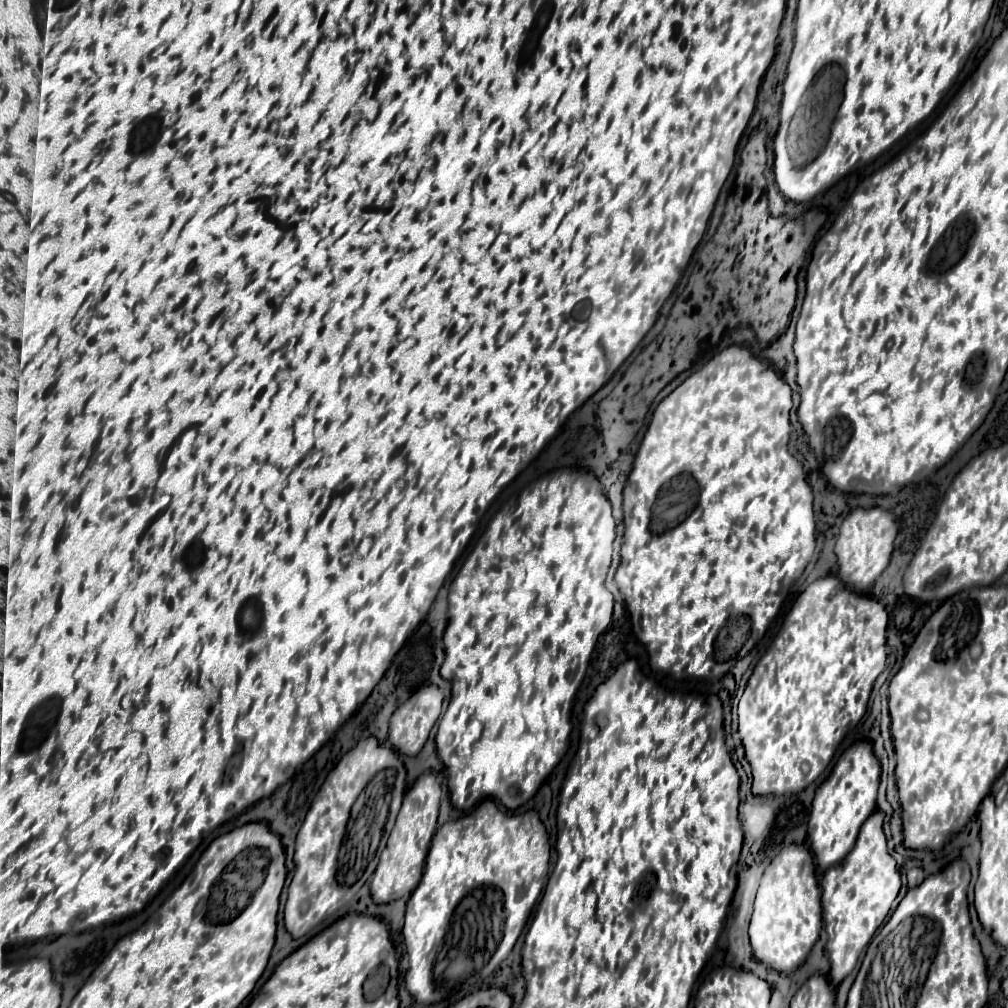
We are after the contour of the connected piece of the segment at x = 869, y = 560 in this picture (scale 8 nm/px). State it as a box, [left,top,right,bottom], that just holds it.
[835,507,897,593]

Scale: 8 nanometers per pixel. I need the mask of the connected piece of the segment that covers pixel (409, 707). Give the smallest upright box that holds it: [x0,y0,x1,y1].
[389,685,443,755]

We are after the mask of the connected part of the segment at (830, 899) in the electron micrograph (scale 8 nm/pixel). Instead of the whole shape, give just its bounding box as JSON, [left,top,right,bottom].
[821,809,901,985]

